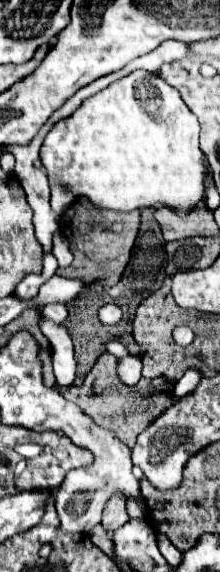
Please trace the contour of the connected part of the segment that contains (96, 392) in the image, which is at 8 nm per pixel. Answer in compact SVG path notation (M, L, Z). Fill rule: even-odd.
M100 353L92 371L88 373L90 377L94 377L92 387L88 385L72 385L72 387L60 387L54 385L54 389L64 395L68 401L76 403L96 425L100 427L108 427L110 431L114 431L124 445L128 445L128 449L136 443L136 437L158 419L160 413L164 413L168 407L172 407L174 403L178 403L180 399L174 397L174 383L166 381L166 379L140 379L136 385L126 385L120 381L118 377L118 361L114 355L110 353ZM104 379L110 379L114 383L104 385Z

